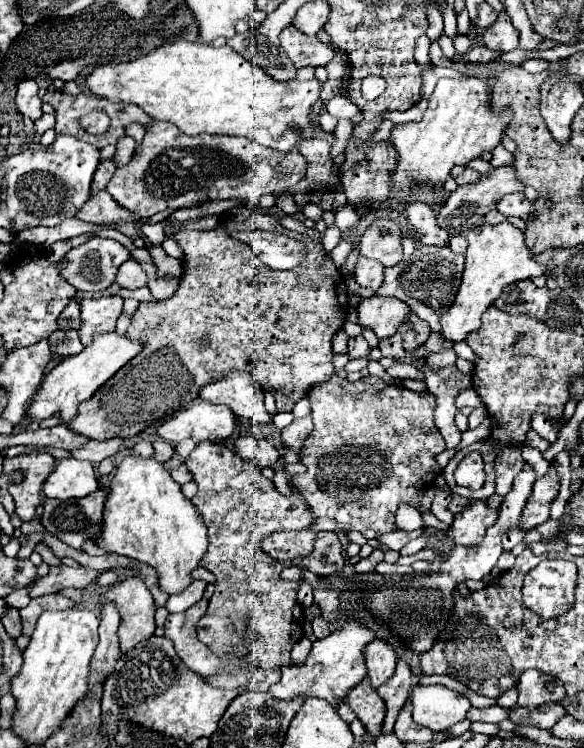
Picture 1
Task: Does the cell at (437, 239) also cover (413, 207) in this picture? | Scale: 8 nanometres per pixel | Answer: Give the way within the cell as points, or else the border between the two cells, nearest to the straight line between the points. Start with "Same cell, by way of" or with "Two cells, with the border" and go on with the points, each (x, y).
Same cell, by way of (431, 234), (421, 224)

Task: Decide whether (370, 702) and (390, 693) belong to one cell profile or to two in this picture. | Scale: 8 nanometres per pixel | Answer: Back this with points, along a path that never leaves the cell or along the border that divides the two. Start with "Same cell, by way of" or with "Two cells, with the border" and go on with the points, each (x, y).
Two cells, with the border (377, 689), (377, 693), (380, 695), (380, 698), (382, 698), (382, 700), (385, 702), (387, 710), (383, 721), (383, 726), (381, 729), (381, 735)

